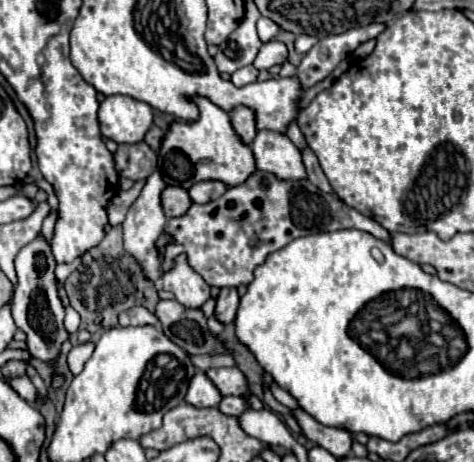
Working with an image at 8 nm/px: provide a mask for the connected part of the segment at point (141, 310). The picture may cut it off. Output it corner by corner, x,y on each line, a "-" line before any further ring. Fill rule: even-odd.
134,306
126,312
122,312
118,316
118,320
120,320
120,326
144,326
144,324
158,326
160,324
158,318
152,312
148,312
144,306

